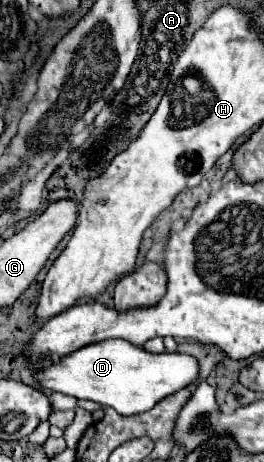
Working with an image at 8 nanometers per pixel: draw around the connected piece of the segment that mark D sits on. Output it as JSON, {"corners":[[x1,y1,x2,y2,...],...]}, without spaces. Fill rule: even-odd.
{"corners":[[104,340,84,346,58,362,34,372,42,388,74,396,78,400,92,400,100,406,110,406,116,412,130,416,150,410,156,402,180,388,192,384,198,376,198,362,188,354,150,354,126,340]]}

